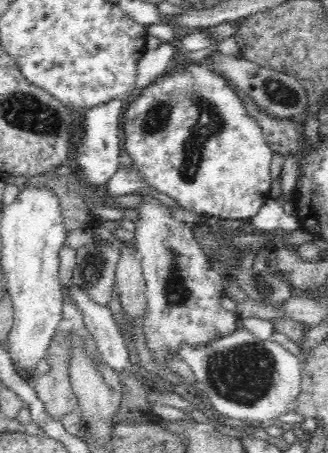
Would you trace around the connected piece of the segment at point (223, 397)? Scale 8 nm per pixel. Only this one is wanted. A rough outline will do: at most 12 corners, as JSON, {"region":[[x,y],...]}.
{"region":[[239,329],[182,361],[221,416],[297,412],[303,369]]}

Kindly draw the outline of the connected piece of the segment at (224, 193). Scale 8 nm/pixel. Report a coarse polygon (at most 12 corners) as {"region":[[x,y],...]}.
{"region":[[206,62],[131,98],[144,180],[205,217],[270,199],[272,156]]}

